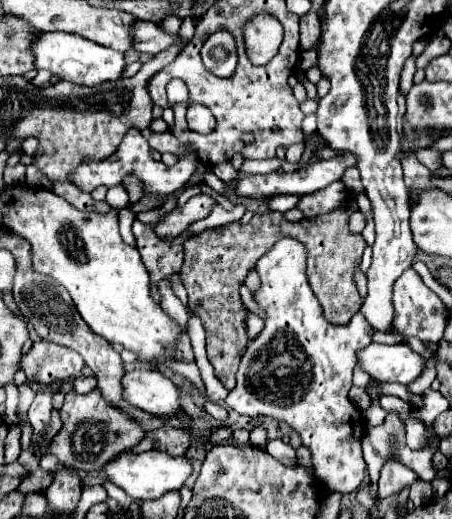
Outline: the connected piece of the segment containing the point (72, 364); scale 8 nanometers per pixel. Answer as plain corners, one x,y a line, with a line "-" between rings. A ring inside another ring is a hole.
50,341
34,343
20,361
20,371
24,371
28,381
42,387
52,387
56,383
74,379
80,375
82,367
84,361
76,351

